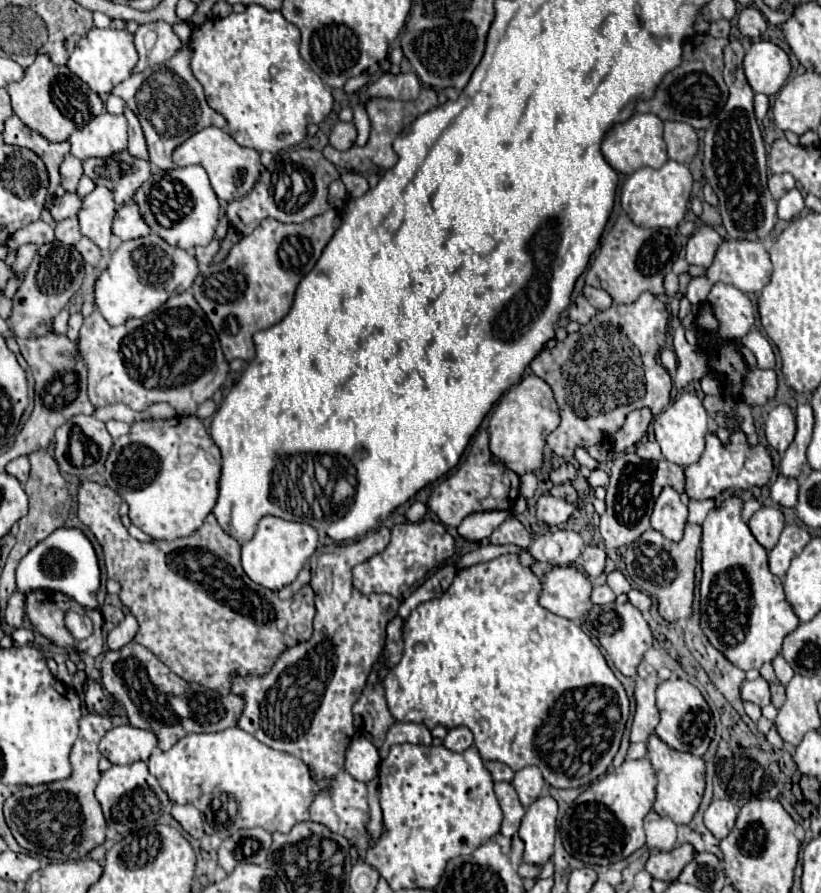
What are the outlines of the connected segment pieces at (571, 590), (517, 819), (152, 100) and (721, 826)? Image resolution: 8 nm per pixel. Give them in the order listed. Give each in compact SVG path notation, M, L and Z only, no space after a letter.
M554 566L542 576L540 606L568 620L580 620L592 608L592 584L574 566Z
M508 782L494 784L494 792L498 796L498 802L500 802L500 808L502 808L502 814L504 814L500 832L502 832L502 836L510 838L520 828L520 822L522 822L522 816L524 816L524 808L522 808L522 804L518 800L518 794L514 792L512 784L508 784Z
M180 50L170 60L156 64L154 68L146 68L146 72L130 76L128 80L114 86L112 94L120 96L138 116L148 142L150 162L162 170L172 168L172 150L182 144L182 140L190 138L194 132L206 126L226 128L224 118L206 104L202 86L190 72L190 50Z
M714 800L704 812L704 826L712 832L714 838L722 840L734 828L736 816L738 816L738 808L734 804L730 804L728 800Z

